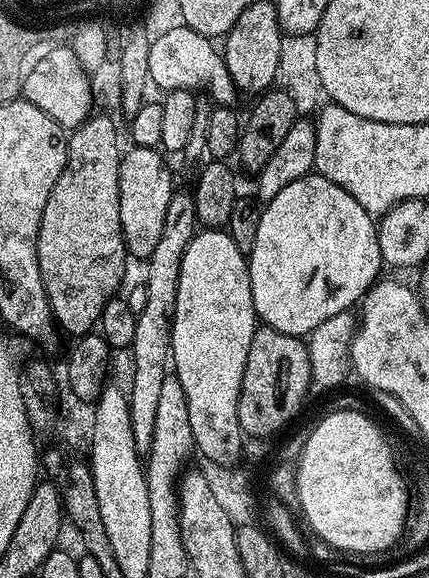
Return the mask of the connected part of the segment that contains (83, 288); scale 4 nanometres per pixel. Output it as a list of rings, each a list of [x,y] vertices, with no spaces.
[[[90,115],[79,127],[68,133],[69,149],[63,174],[59,182],[51,186],[51,198],[43,206],[43,218],[39,222],[37,257],[39,274],[43,278],[45,293],[49,299],[49,309],[60,331],[69,338],[87,336],[94,331],[101,319],[101,311],[106,302],[114,299],[117,287],[125,276],[125,239],[119,222],[119,170],[123,148],[117,145],[117,128],[109,116]]]

